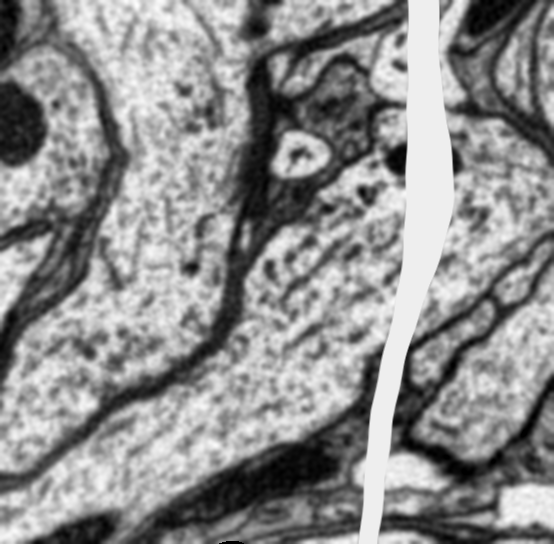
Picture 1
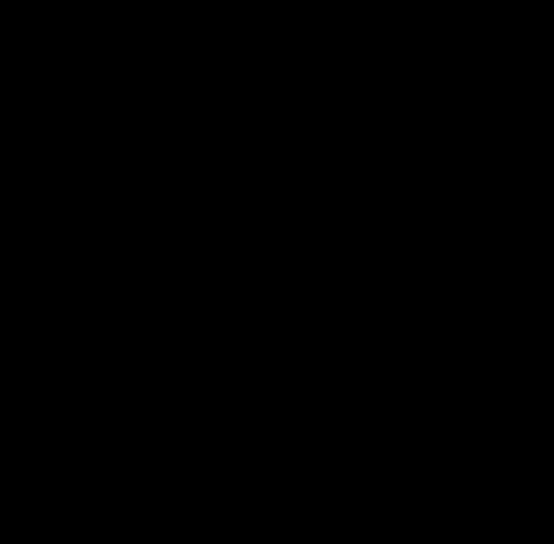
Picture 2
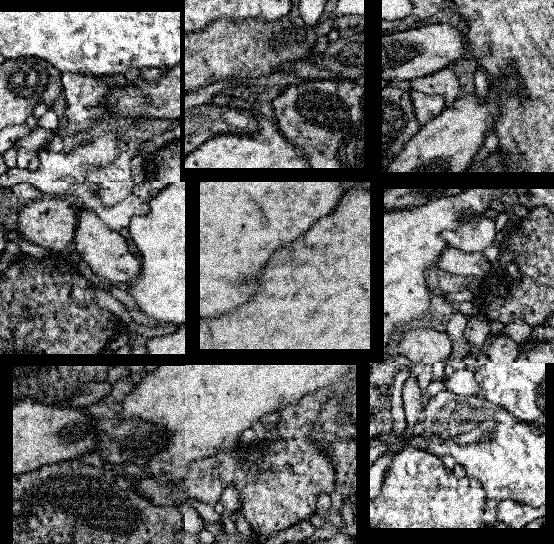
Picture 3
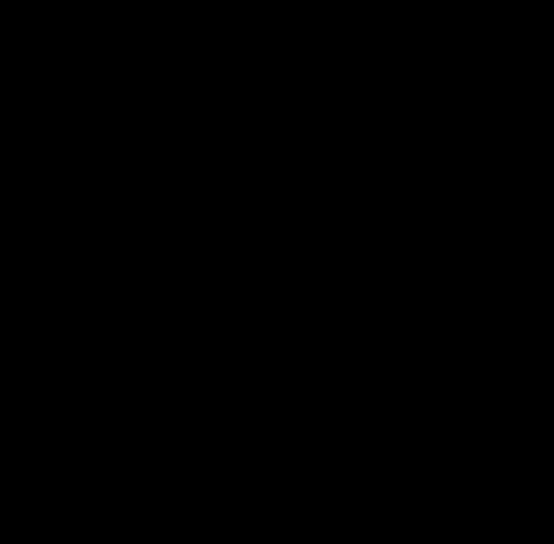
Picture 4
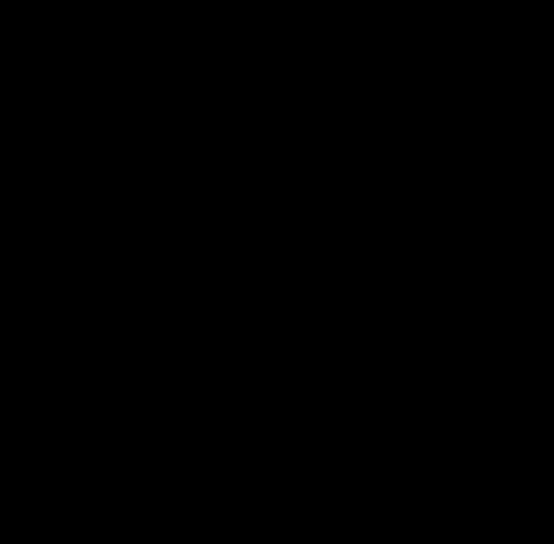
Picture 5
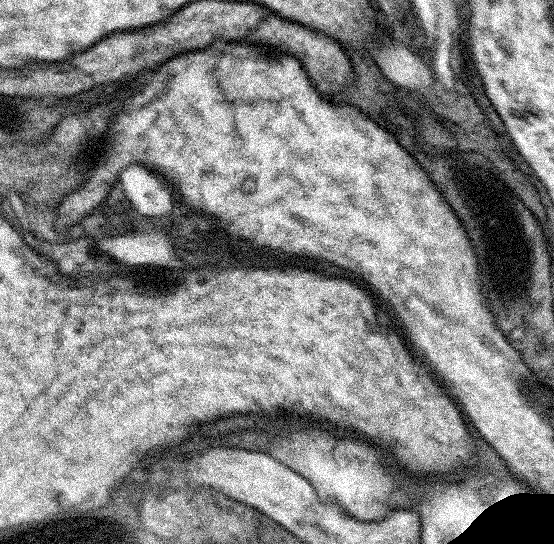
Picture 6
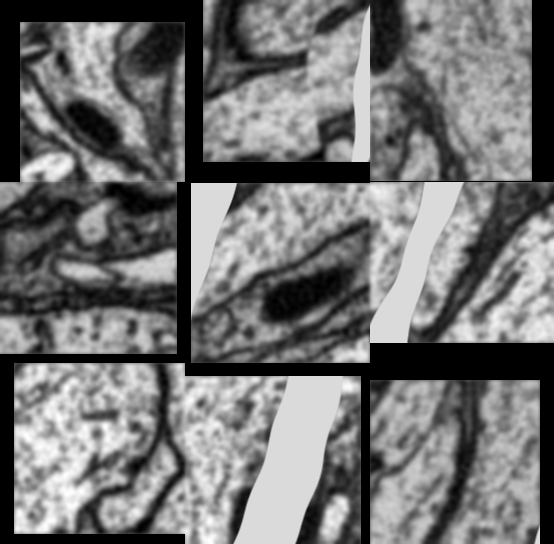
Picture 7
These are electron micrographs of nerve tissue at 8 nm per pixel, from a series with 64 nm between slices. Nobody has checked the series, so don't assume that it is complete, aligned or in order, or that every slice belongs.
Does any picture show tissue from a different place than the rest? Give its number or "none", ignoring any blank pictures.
3

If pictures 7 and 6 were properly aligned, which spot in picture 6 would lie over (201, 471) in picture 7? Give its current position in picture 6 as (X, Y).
(119, 335)

